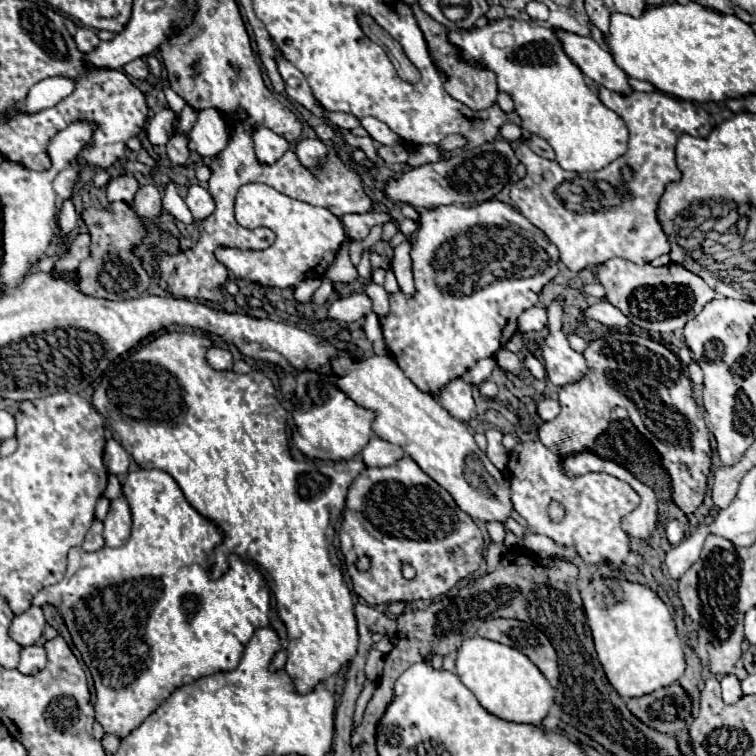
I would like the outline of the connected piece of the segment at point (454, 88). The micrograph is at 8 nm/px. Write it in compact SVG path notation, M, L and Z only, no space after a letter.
M413 4L411 10L415 12L415 18L417 18L417 22L419 22L419 26L421 26L423 34L425 34L427 46L429 46L429 50L431 50L431 54L433 54L437 66L439 66L439 68L445 72L445 76L447 76L447 80L445 80L447 92L449 92L455 100L467 104L467 106L473 108L473 110L489 108L489 106L497 100L497 92L499 92L499 90L497 90L497 82L495 82L495 74L493 74L489 68L477 64L477 62L467 62L467 60L463 60L461 50L449 40L447 28L445 28L443 24L435 22L431 16L427 16L427 12L423 12L419 4Z

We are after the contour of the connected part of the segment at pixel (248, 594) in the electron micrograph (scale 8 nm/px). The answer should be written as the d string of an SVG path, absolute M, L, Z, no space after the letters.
M131 472L123 482L123 496L127 496L133 516L129 540L119 548L105 546L97 552L71 548L65 578L55 586L43 588L31 600L33 606L43 608L47 604L59 612L93 676L97 692L95 720L117 738L135 730L175 688L199 676L235 668L253 632L269 626L271 596L261 570L235 552L227 554L225 574L219 578L207 574L205 566L227 534L217 522L205 518L187 502L179 484L167 472Z

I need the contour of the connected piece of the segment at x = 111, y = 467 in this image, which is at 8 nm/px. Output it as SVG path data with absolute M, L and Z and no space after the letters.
M111 438L111 440L107 442L107 446L105 446L103 462L105 462L105 466L107 466L109 474L115 474L115 476L125 476L125 474L127 474L127 468L129 468L131 458L129 458L127 450L125 450L119 442L115 442L115 440Z

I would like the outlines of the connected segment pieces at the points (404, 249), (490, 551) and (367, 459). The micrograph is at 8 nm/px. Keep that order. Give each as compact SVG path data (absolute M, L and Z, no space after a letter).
M409 242L399 244L399 246L393 250L391 266L393 266L393 272L395 272L395 278L397 278L397 282L399 282L401 292L403 292L407 298L413 298L413 296L415 296L415 282L413 282L413 272L411 272L409 250L411 250L411 244L409 244Z
M489 544L489 548L487 548L487 572L493 572L495 568L497 568L497 564L499 564L499 560L501 560L501 556L503 556L503 544Z
M373 438L361 452L363 456L363 462L369 466L369 468L387 468L387 466L393 466L395 462L399 462L405 452L401 446L397 444L391 444L383 438Z

